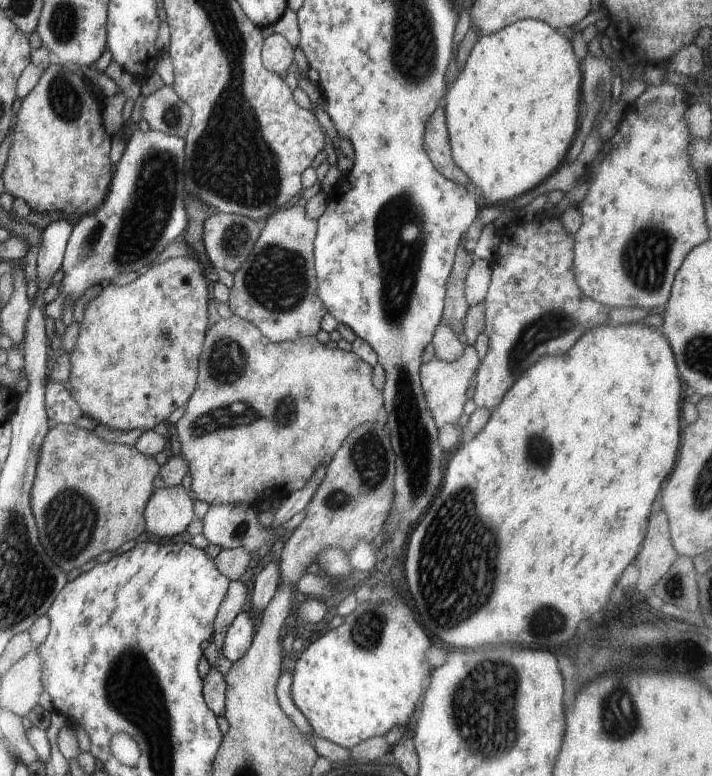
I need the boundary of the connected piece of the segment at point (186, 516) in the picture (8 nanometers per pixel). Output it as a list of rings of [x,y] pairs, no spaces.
[[[182,484],[156,489],[145,506],[147,531],[160,538],[182,534],[192,520],[194,501]]]

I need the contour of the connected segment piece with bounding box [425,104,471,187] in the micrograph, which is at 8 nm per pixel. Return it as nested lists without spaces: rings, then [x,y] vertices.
[[[438,107],[425,128],[425,149],[436,167],[448,180],[457,185],[471,187],[470,177],[455,163],[451,153],[451,142],[447,127],[445,107]]]

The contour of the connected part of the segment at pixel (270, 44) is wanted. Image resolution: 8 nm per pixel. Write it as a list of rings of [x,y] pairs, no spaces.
[[[274,33],[264,39],[261,59],[268,70],[280,74],[295,60],[295,48],[284,35]]]

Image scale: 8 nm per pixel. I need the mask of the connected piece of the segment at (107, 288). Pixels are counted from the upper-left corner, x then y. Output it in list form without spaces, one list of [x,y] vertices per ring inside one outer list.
[[[174,257],[156,263],[140,272],[130,284],[103,284],[97,297],[89,300],[79,326],[76,346],[70,353],[71,395],[84,411],[84,416],[118,430],[140,428],[148,431],[164,422],[188,399],[197,387],[202,342],[208,330],[208,279],[202,266],[186,257]]]

